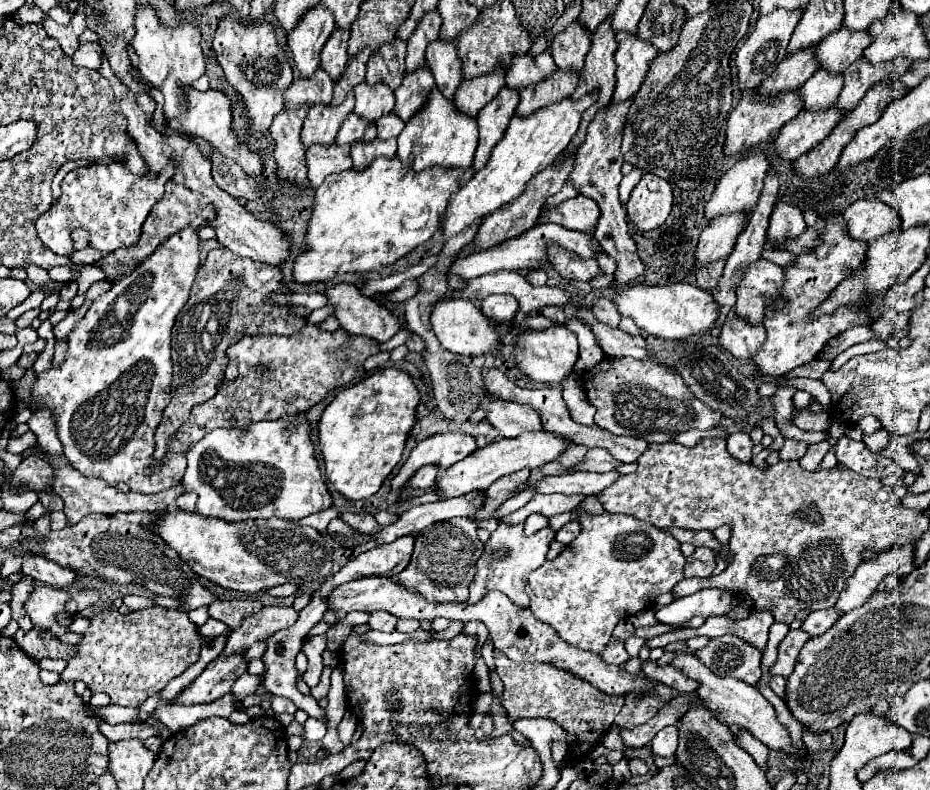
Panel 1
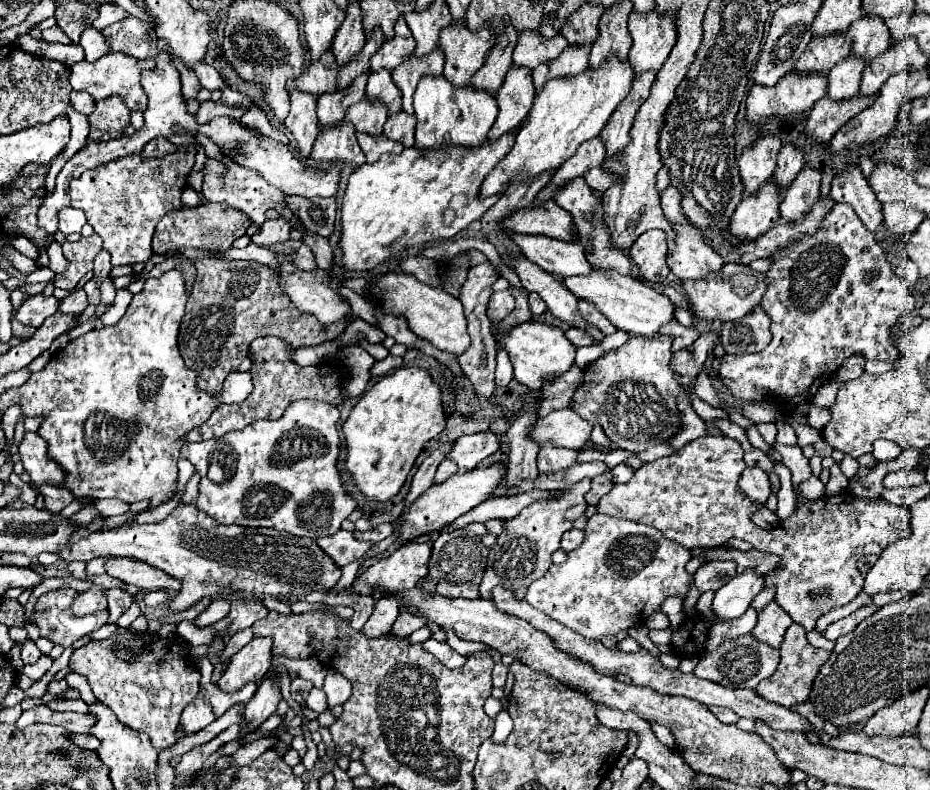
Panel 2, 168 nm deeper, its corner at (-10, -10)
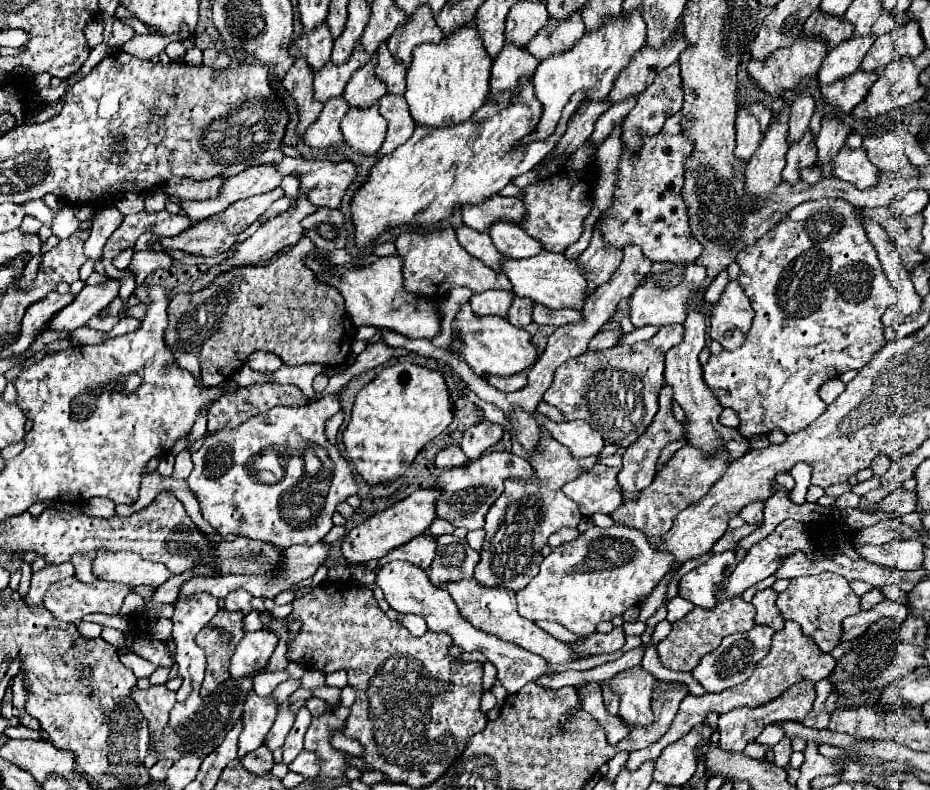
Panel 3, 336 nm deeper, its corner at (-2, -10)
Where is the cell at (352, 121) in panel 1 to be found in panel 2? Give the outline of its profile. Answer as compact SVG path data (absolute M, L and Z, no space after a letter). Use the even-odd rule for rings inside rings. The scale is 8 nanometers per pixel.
M365 95L357 105L351 105L345 115L345 121L353 123L357 131L369 135L381 135L385 119L387 119L385 105L381 105L381 101L369 101Z

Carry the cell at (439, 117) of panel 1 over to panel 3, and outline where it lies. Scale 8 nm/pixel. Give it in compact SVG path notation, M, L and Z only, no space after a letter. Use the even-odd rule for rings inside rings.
M475 23L443 39L439 45L417 45L413 61L407 69L407 91L405 99L411 109L415 125L443 129L469 121L479 111L489 95L489 69L491 59L477 37Z

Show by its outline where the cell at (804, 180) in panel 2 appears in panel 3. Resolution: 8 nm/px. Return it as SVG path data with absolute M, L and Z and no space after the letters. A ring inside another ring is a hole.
M807 133L797 145L793 145L787 151L787 165L783 169L783 181L795 185L797 181L801 181L799 173L801 169L815 165L817 163L817 147L813 145L811 133Z

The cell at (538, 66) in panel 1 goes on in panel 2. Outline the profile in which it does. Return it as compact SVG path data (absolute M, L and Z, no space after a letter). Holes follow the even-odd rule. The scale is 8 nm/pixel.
M519 33L519 41L517 41L515 53L513 53L513 63L535 69L541 63L547 63L547 61L559 57L559 53L567 45L569 43L561 35L545 39L539 33Z

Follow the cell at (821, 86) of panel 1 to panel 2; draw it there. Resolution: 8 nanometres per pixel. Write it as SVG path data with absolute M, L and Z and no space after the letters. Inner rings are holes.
M849 55L845 61L841 61L841 65L835 65L827 73L827 77L829 77L827 95L835 101L855 97L859 93L859 81L861 81L861 73L863 73L865 65L867 65L865 61L861 61L859 57L853 57L853 55Z

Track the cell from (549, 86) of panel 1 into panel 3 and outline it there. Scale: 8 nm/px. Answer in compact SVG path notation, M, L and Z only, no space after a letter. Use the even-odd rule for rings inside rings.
M575 13L567 21L549 19L547 29L543 29L541 33L537 33L537 37L533 37L533 43L527 45L527 51L539 61L543 61L551 55L559 55L567 49L573 49L583 35L585 25L581 21L581 13Z

